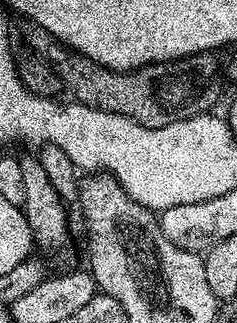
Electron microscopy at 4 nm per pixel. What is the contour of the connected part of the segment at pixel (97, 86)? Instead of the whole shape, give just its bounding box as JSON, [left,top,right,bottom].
[22,21,220,127]

